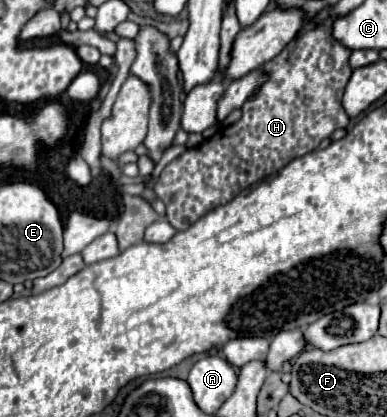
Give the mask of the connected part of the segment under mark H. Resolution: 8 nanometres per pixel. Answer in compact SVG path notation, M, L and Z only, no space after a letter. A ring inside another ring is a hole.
M335 17L315 25L315 23L305 23L299 31L299 35L271 61L259 67L261 73L267 75L267 81L257 87L257 91L245 101L243 117L233 123L231 127L221 127L211 139L203 141L199 147L187 149L181 157L171 161L159 175L159 181L155 183L155 193L157 197L165 203L167 211L165 217L167 221L177 229L185 231L191 227L197 219L207 215L211 209L229 203L233 197L237 197L243 189L251 187L253 183L275 175L279 169L283 169L289 161L303 157L311 153L325 137L329 137L335 129L345 129L349 125L349 117L345 109L341 107L341 97L343 89L351 77L351 67L347 63L347 55L351 51L343 47L341 43L335 43L331 39L331 23ZM329 55L333 59L331 71L321 71L319 69L319 57Z

